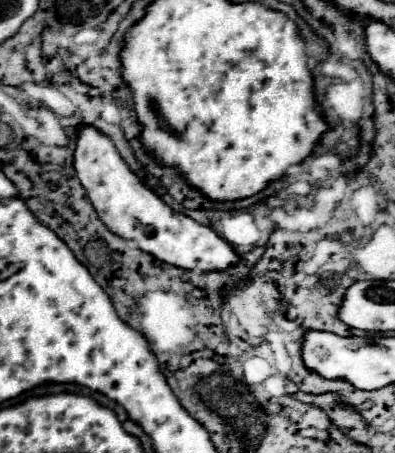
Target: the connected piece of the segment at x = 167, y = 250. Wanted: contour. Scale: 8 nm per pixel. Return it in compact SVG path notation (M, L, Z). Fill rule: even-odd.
M80 124L76 128L74 172L100 220L114 234L126 240L134 240L144 252L152 254L154 258L182 270L198 272L222 272L228 266L240 262L240 256L234 252L234 248L210 226L198 224L196 220L174 212L146 184L142 184L120 158L112 140L90 124Z

